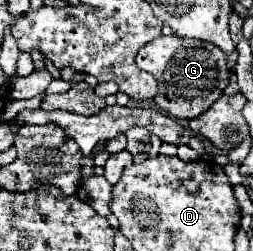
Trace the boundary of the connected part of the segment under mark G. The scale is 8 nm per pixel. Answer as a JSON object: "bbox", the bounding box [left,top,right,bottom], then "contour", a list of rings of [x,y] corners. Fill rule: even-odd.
{"bbox":[137,33,231,121],"contour":[[[175,33],[167,37],[159,35],[157,39],[141,47],[137,53],[137,65],[157,79],[157,93],[153,97],[157,107],[169,117],[185,121],[205,113],[221,97],[221,83],[225,91],[231,77],[225,53],[219,47]]]}

